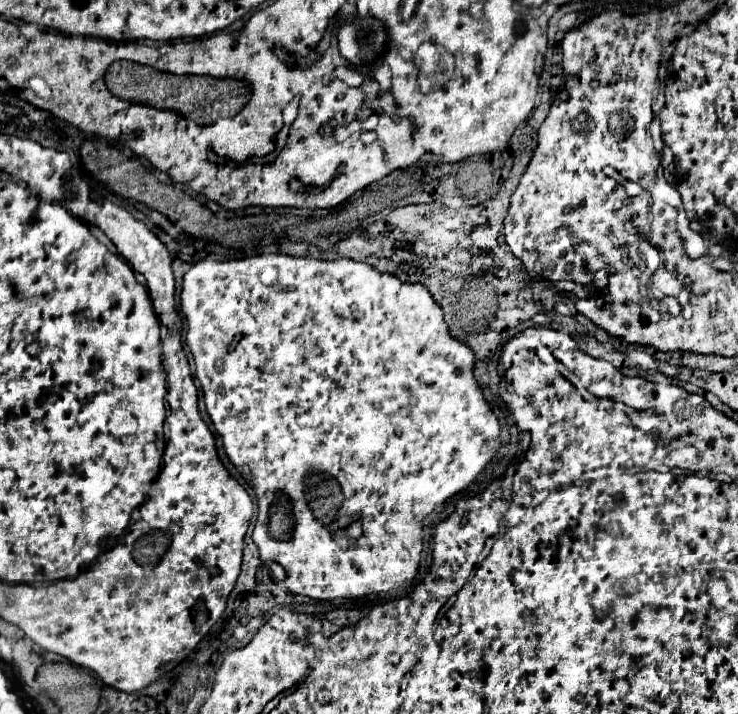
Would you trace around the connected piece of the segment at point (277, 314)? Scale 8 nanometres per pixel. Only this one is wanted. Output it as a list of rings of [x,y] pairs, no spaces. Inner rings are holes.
[[[262,253],[257,254],[255,257],[247,257],[247,259],[233,259],[233,261],[199,261],[195,263],[187,273],[185,273],[185,279],[183,279],[183,291],[181,291],[181,309],[187,317],[187,325],[189,325],[189,331],[187,331],[187,345],[195,357],[195,367],[197,367],[197,379],[201,381],[201,389],[203,389],[203,399],[205,399],[205,405],[207,405],[207,413],[213,421],[213,427],[215,431],[221,435],[223,439],[223,445],[225,445],[225,453],[227,457],[231,459],[231,463],[235,467],[243,467],[243,465],[249,465],[251,469],[251,481],[253,481],[253,491],[257,495],[257,505],[259,505],[259,515],[257,515],[257,523],[255,523],[255,531],[253,531],[253,541],[257,543],[259,547],[259,553],[261,553],[261,561],[277,561],[285,567],[287,571],[287,579],[285,579],[285,589],[289,589],[291,593],[299,593],[299,595],[307,595],[307,597],[313,597],[313,599],[321,599],[321,601],[333,601],[333,599],[341,599],[341,597],[347,597],[347,599],[355,599],[355,597],[363,597],[363,595],[371,595],[371,593],[387,593],[387,591],[393,591],[397,587],[401,587],[403,583],[407,583],[409,579],[413,579],[417,575],[417,565],[419,565],[419,553],[421,553],[421,531],[423,531],[423,519],[437,507],[441,505],[443,501],[447,501],[449,497],[453,497],[455,493],[459,493],[461,489],[465,489],[481,471],[483,467],[487,465],[487,461],[493,457],[493,451],[495,451],[495,439],[499,437],[499,421],[497,417],[493,415],[493,411],[489,409],[487,401],[483,399],[483,393],[473,377],[473,351],[453,339],[445,327],[445,321],[443,321],[443,311],[439,307],[439,303],[431,297],[431,293],[427,291],[425,285],[421,283],[403,283],[399,281],[397,277],[393,275],[387,275],[387,273],[379,273],[375,271],[373,267],[369,267],[367,263],[359,263],[359,261],[351,261],[351,259],[335,259],[335,261],[317,261],[317,259],[307,259],[307,257],[291,257],[291,255],[281,253]],[[277,495],[287,495],[289,501],[291,501],[291,515],[295,519],[295,525],[293,525],[293,535],[289,539],[283,539],[283,541],[275,541],[271,535],[269,535],[269,509],[271,505],[275,503]],[[355,519],[361,519],[361,531],[357,531],[355,525],[351,525]]]

